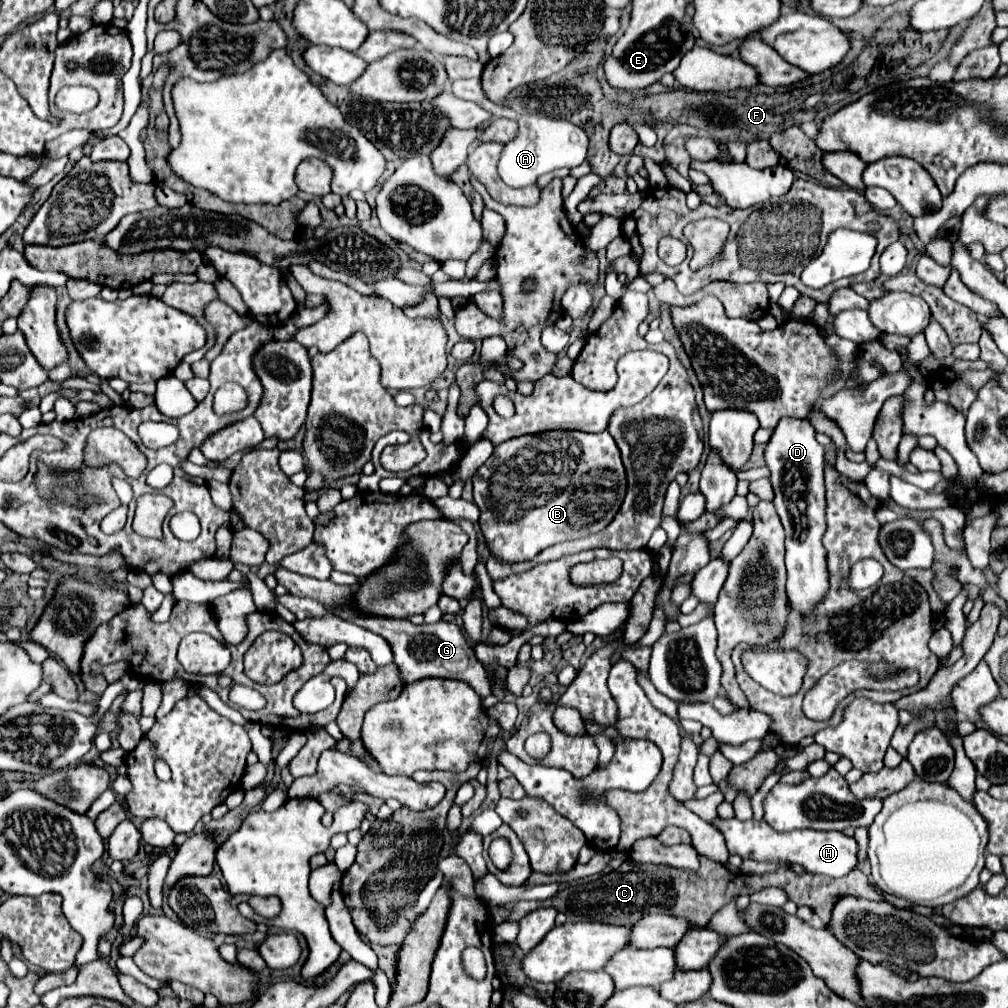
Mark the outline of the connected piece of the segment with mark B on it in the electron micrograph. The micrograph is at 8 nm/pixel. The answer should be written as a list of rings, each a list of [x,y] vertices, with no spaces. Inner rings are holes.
[[[553,430],[533,436],[519,436],[499,444],[493,450],[493,456],[473,476],[473,498],[481,512],[479,526],[483,538],[491,554],[507,564],[531,560],[549,546],[603,530],[619,512],[625,490],[625,468],[619,448],[609,432],[587,434],[577,430]]]

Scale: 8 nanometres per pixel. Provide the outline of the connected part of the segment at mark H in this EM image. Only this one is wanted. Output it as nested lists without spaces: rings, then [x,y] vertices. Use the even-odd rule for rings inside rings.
[[[715,818],[711,822],[723,836],[729,848],[729,854],[739,854],[743,860],[757,860],[769,864],[799,864],[809,874],[823,874],[831,878],[845,876],[851,868],[857,866],[857,842],[847,838],[841,832],[817,832],[817,830],[793,830],[787,834],[775,832],[765,820],[741,822],[737,818]]]

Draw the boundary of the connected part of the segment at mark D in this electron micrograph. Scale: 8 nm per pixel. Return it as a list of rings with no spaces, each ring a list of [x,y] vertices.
[[[783,418],[775,434],[765,448],[765,462],[771,470],[771,482],[775,488],[775,508],[785,528],[785,566],[787,566],[787,594],[793,606],[801,612],[809,612],[825,596],[829,588],[825,568],[825,548],[821,538],[825,534],[825,448],[815,440],[815,430],[807,420]]]

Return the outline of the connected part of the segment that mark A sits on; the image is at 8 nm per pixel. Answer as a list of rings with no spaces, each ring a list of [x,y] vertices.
[[[521,116],[517,136],[503,144],[503,152],[497,164],[499,178],[513,186],[531,186],[541,174],[557,168],[575,168],[585,160],[587,154],[587,134],[569,120],[555,120],[547,116]]]

